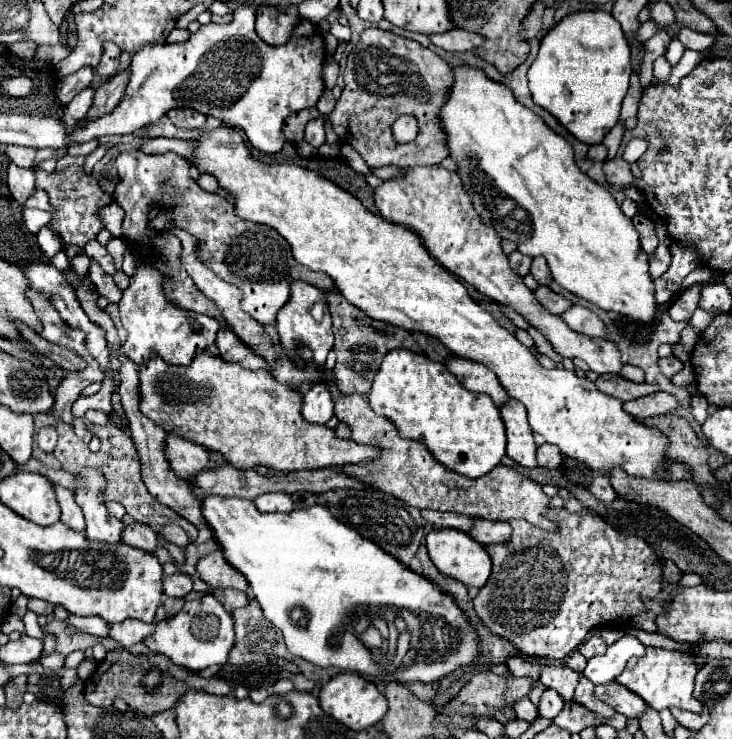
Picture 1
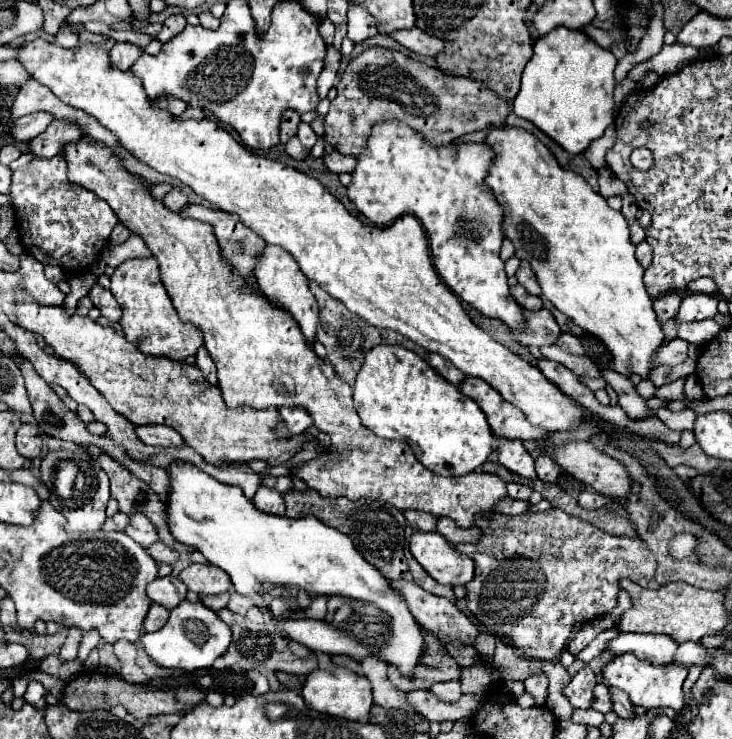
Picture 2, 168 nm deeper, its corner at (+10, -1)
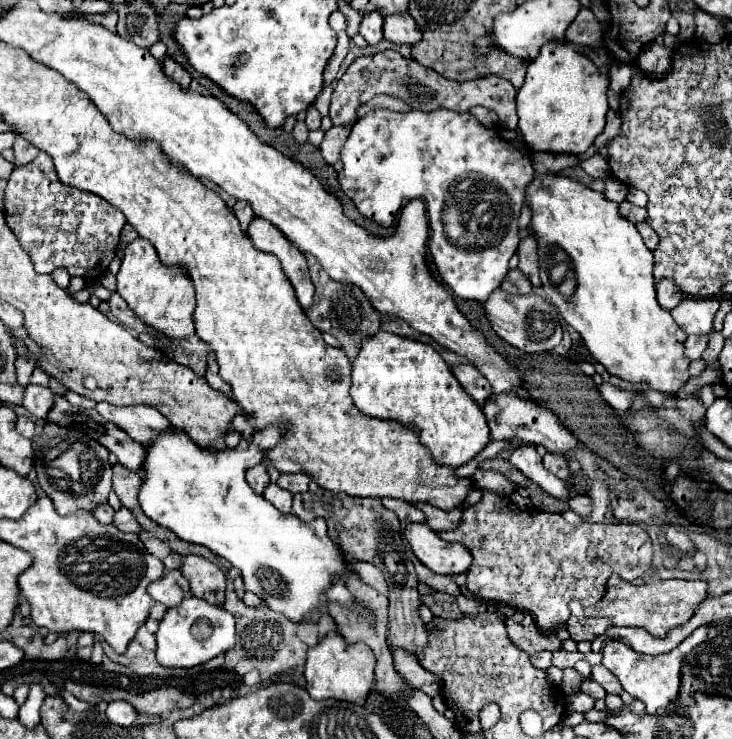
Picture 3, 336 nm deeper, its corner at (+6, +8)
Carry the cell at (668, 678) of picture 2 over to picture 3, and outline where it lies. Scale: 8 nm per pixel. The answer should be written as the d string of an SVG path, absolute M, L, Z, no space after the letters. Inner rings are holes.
M710 622L702 624L680 646L676 646L674 650L660 654L660 656L640 654L640 652L634 652L622 640L610 640L602 648L602 654L604 654L602 664L620 680L622 688L630 696L634 696L636 700L642 700L646 704L648 714L656 714L658 708L664 708L678 698L678 694L680 694L680 668L684 666L684 656L688 656L688 652L692 652L692 648L696 648L696 644L704 642L704 636L708 636L710 626L712 626Z

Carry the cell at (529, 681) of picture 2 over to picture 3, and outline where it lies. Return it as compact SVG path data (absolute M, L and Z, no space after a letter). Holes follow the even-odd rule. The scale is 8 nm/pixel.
M550 652L534 654L534 656L530 656L530 660L532 660L532 666L540 668L540 670L548 670L552 666L552 654Z

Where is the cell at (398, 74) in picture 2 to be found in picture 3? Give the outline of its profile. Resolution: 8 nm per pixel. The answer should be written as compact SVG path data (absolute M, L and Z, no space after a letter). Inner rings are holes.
M384 50L374 56L360 56L356 58L344 76L338 80L338 86L334 88L334 96L330 102L330 118L334 126L348 126L352 128L358 120L356 110L366 104L370 98L378 94L388 94L394 98L404 100L416 110L452 110L452 112L468 112L472 106L484 106L492 112L498 114L500 124L506 128L516 128L518 126L518 116L516 116L516 90L514 86L500 78L500 76L482 76L476 80L468 82L454 82L438 72L418 64L412 58L404 58L396 50Z

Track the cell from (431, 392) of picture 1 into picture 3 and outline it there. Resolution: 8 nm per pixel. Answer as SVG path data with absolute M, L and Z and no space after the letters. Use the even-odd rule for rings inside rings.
M378 332L376 336L364 340L360 354L352 362L350 396L362 414L388 422L406 424L406 428L418 434L420 442L430 450L432 460L440 466L460 468L466 462L470 462L490 442L488 438L490 428L486 424L486 416L482 408L472 400L472 396L464 392L464 388L454 378L452 370L442 360L442 356L430 344L412 338L402 338L390 332Z

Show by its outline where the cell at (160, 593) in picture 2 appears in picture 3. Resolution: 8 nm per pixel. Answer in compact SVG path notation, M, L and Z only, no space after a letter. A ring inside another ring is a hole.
M170 570L160 580L148 586L148 594L156 602L162 602L166 608L172 608L178 606L190 594L190 584L180 570Z

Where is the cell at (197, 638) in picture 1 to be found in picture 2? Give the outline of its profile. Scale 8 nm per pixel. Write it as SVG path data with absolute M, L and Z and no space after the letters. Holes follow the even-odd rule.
M182 601L176 609L170 611L168 623L160 631L144 633L140 643L144 645L146 653L154 659L156 665L168 669L196 671L212 667L212 663L226 653L230 645L230 629L212 609L204 607L200 601Z

